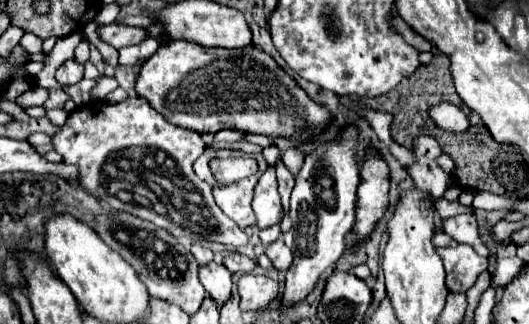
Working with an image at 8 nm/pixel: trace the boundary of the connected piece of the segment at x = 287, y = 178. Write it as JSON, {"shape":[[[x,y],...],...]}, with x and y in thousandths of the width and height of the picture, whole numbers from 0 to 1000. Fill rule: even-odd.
{"shape":[[[526,488],[526,500],[522,500],[522,549],[526,559],[526,593],[529,593],[529,611],[533,611],[533,648],[537,648],[533,660],[541,667],[548,593],[556,580],[556,537],[537,512],[533,488]]]}

